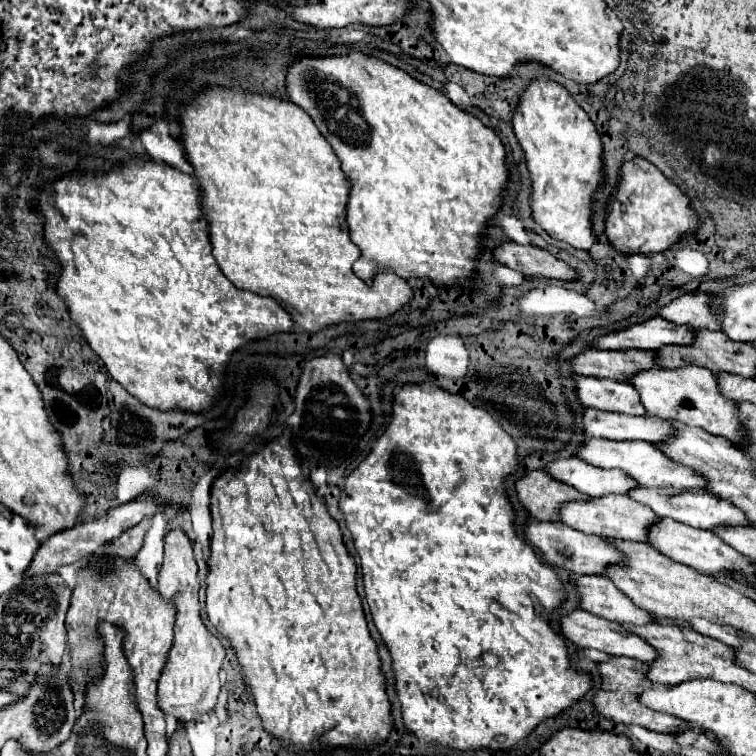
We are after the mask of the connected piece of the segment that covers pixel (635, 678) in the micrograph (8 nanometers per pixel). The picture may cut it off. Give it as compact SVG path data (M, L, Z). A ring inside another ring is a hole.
M611 656L607 662L601 662L599 668L601 668L603 684L593 702L601 716L605 716L607 720L613 720L613 722L621 722L621 724L639 724L639 726L645 726L647 730L661 732L661 734L679 734L681 732L681 718L663 714L663 712L655 712L655 710L639 704L639 696L643 692L643 680L647 678L647 664L633 660L633 658Z

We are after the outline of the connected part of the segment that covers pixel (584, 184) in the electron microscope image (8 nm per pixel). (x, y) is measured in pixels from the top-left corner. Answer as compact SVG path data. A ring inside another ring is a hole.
M539 78L531 82L529 90L521 96L519 112L515 112L513 118L513 130L531 172L533 218L551 238L589 252L595 238L591 222L593 196L605 182L601 162L603 146L593 122L563 86Z

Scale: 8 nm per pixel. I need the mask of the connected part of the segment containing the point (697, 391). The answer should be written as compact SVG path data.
M683 366L679 370L643 370L637 372L631 384L639 390L641 402L645 404L647 414L653 414L663 420L677 420L687 426L697 426L709 434L729 438L735 446L747 446L749 438L745 426L737 416L737 402L725 398L719 390L719 384L711 370L701 366Z

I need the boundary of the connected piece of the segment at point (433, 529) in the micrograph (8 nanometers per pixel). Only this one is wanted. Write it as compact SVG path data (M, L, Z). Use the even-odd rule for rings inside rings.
M425 382L425 384L407 384L407 386L401 386L401 388L397 390L397 394L395 394L393 416L391 416L389 428L387 428L385 434L377 440L375 450L347 476L345 488L343 488L343 492L341 492L339 506L341 506L343 516L345 516L345 520L347 520L347 528L349 528L351 534L353 534L355 548L357 548L357 552L359 552L359 556L361 556L361 568L363 568L363 574L365 574L365 594L367 594L367 602L369 602L369 608L371 608L371 616L373 616L373 622L375 622L377 630L381 632L383 642L385 642L385 646L389 648L391 658L393 658L393 670L395 670L395 678L397 678L395 688L397 688L397 696L399 696L399 702L401 702L401 710L403 710L405 728L407 728L409 732L413 732L419 740L427 742L427 744L435 742L435 744L441 744L441 746L447 746L447 748L453 748L453 750L463 750L463 752L467 752L467 750L483 750L483 748L487 748L487 750L507 750L507 748L515 746L519 740L527 738L541 722L545 722L547 718L555 718L561 710L573 706L577 700L581 700L581 698L591 690L591 678L589 678L589 674L583 672L583 670L579 670L577 666L573 666L573 664L569 662L569 654L567 654L565 640L561 638L559 632L555 632L555 630L549 626L549 616L551 616L551 612L555 612L555 610L561 606L561 602L565 600L565 586L563 586L559 574L557 574L549 564L541 562L539 556L535 554L533 546L527 544L525 538L521 538L521 536L517 534L517 530L515 530L515 510L513 510L513 506L511 506L511 502L509 502L509 496L507 496L507 490L505 490L505 480L507 480L507 476L511 476L517 468L519 468L517 444L515 444L515 440L499 426L499 422L489 416L489 412L485 412L483 408L477 408L477 406L469 404L463 396L449 394L449 392L437 388L437 386L429 384L429 382ZM501 738L507 738L507 748L501 748L501 746L499 746L499 744L501 744L501 742L499 742Z

